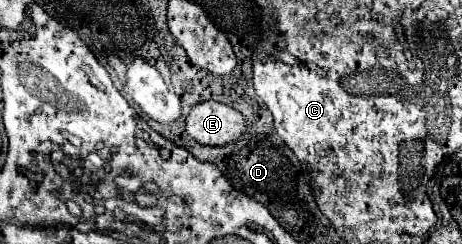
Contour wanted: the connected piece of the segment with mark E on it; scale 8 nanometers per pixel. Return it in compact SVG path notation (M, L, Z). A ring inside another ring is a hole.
M205 101L191 109L185 131L201 145L221 147L243 137L245 117L229 105Z

